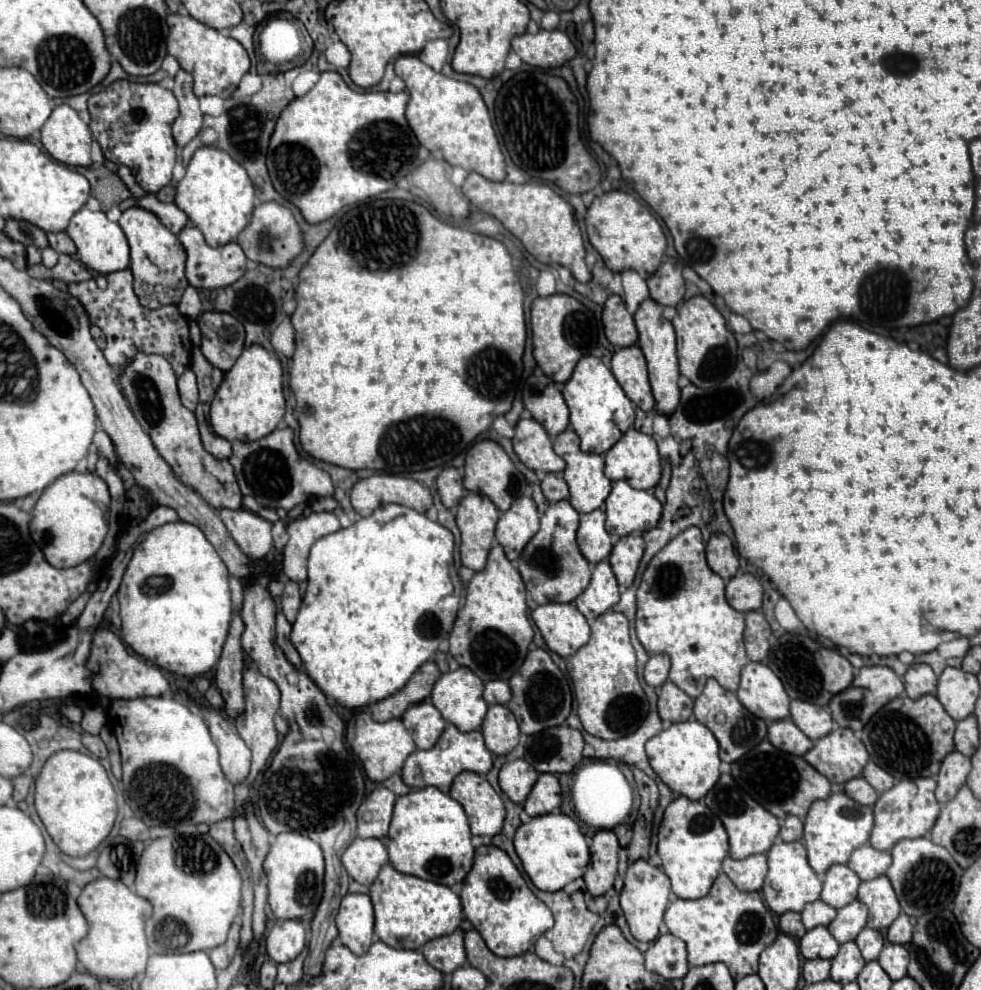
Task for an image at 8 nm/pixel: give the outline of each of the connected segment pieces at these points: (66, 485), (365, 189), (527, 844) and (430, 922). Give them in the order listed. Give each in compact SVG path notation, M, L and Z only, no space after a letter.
M70 471L62 477L58 477L58 481L50 483L44 489L44 493L40 495L40 499L32 511L30 533L32 533L32 539L38 543L38 547L42 549L42 553L46 555L46 561L50 565L74 567L74 565L80 565L80 563L92 559L96 555L96 551L102 547L102 541L108 533L108 511L110 511L110 493L108 493L106 481L90 471L84 471L84 473Z
M326 71L320 81L304 95L296 97L278 117L274 135L268 147L268 173L272 177L274 189L294 203L308 223L322 223L336 215L342 207L376 197L388 189L396 187L396 177L402 167L412 165L418 155L418 139L414 137L404 109L408 103L408 93L403 91L405 83L396 75L388 91L364 91L358 93L350 89L336 71Z
M564 813L540 815L534 817L530 823L520 825L516 829L514 847L530 881L542 891L560 891L570 881L582 877L590 863L590 849L584 835L580 833L578 823Z
M390 863L380 869L380 875L372 883L370 899L376 915L376 935L396 949L420 949L436 937L450 935L462 923L462 903L450 887L400 873Z

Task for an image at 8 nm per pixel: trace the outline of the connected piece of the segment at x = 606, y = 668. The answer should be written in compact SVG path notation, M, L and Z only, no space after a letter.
M608 611L594 621L590 641L568 659L568 673L576 691L578 717L590 735L626 737L646 719L648 699L636 677L636 653L628 635L628 619L622 613Z

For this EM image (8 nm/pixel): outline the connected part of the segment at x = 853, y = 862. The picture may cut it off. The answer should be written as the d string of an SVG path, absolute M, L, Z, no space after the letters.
M866 843L852 853L848 867L852 871L856 871L862 881L868 881L868 879L876 879L876 877L884 875L886 869L890 867L890 861L892 861L892 857L888 851L878 851Z

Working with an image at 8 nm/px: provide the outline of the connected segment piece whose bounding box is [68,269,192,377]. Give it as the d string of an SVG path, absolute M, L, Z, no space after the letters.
M122 269L108 275L108 287L98 289L96 283L82 281L70 283L68 291L82 301L90 321L98 325L106 335L104 357L110 363L112 371L118 375L124 373L124 367L134 359L136 353L158 353L164 355L174 367L176 375L182 375L190 365L190 335L188 335L188 319L178 311L178 305L164 305L160 309L146 309L140 305L134 289L132 289L132 271Z

